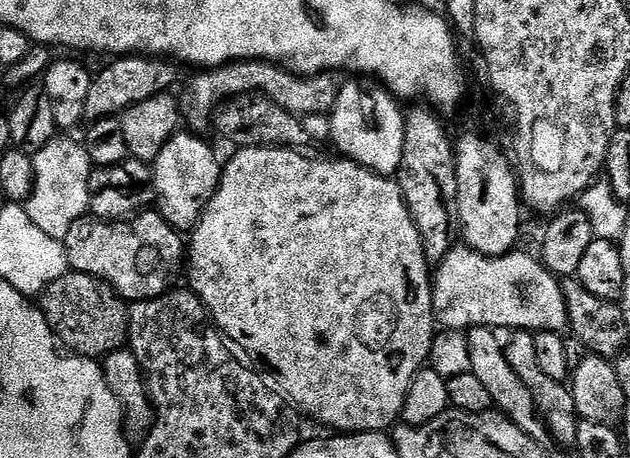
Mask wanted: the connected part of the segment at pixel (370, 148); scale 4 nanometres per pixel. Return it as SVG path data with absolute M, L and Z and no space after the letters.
M356 80L349 82L337 93L337 102L333 105L333 118L327 126L331 141L337 144L338 149L346 158L363 160L364 166L384 178L392 178L393 172L399 169L398 154L401 152L401 143L405 132L405 117L396 100L373 102L359 86Z

